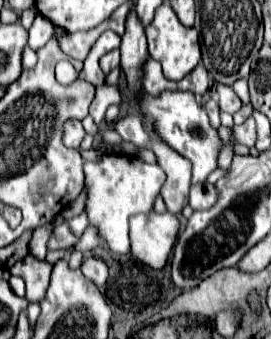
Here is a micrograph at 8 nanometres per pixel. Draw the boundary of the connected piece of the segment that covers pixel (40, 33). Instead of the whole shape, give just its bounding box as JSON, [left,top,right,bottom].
[28,16,52,50]

